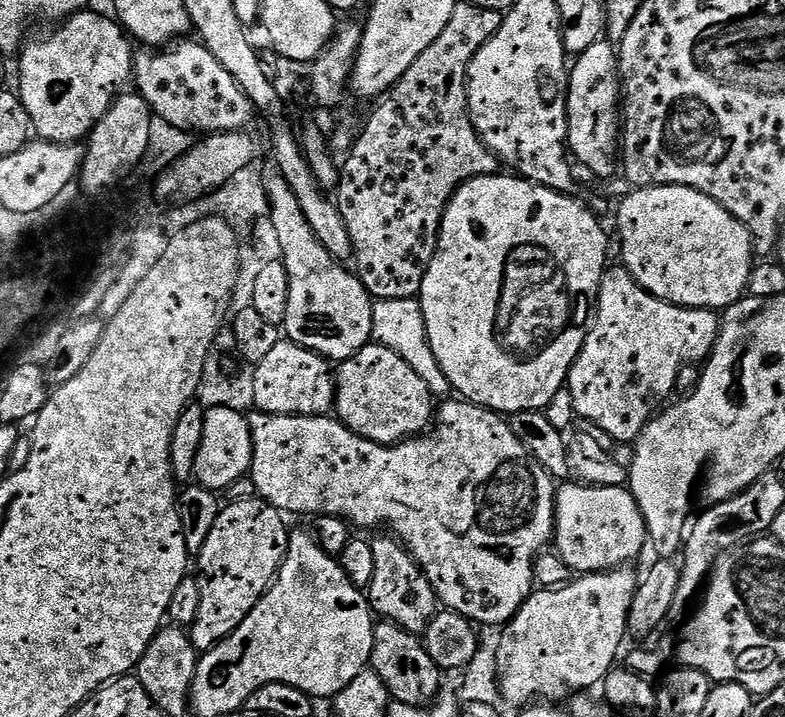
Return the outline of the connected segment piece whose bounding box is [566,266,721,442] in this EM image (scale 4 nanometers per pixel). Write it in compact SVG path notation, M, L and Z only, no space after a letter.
M612 266L605 271L602 282L600 283L600 295L596 297L594 305L594 319L591 321L588 337L574 362L574 366L568 375L566 392L572 395L572 404L576 407L576 412L584 420L589 420L593 429L605 432L612 442L635 441L642 429L648 425L649 420L657 415L658 409L665 403L667 396L671 397L675 390L675 379L678 378L679 370L684 364L697 364L707 361L712 353L712 347L716 345L716 340L720 337L721 317L715 311L706 308L683 308L677 304L671 304L665 300L660 300L652 296L637 280L628 273L628 269L623 266Z

